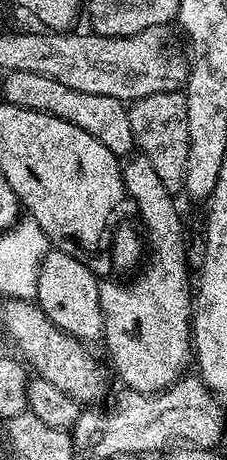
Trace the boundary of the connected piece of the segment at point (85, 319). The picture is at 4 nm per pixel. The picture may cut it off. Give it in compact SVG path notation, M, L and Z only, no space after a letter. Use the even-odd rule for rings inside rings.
M57 250L47 252L38 271L36 303L61 332L81 342L102 336L102 311L100 310L99 277L77 256Z

